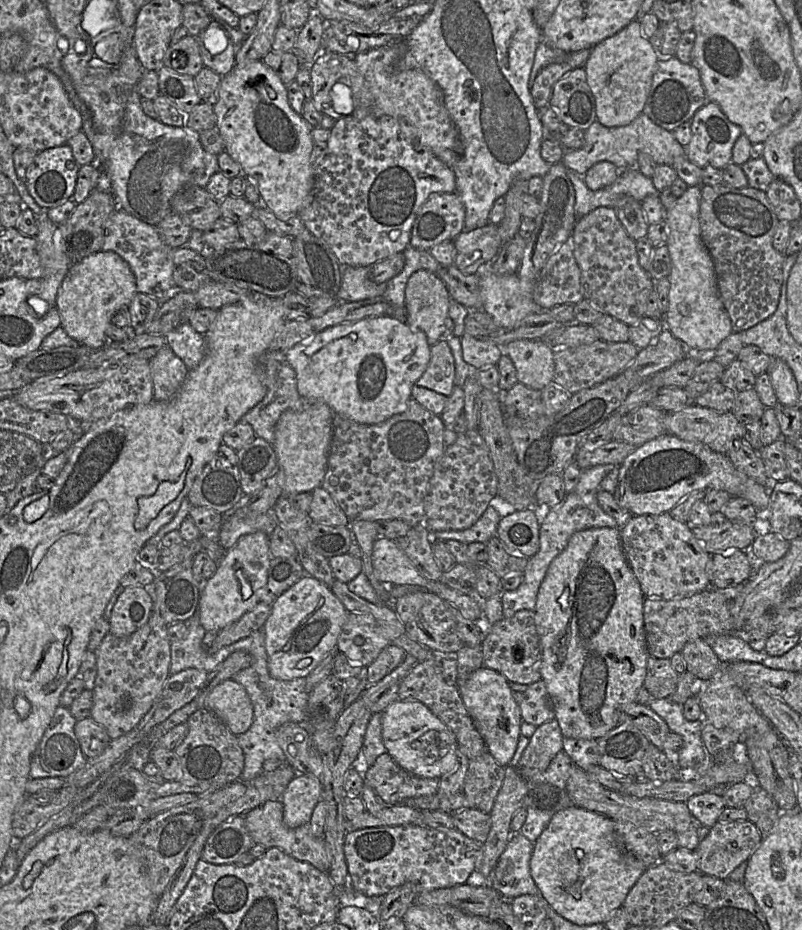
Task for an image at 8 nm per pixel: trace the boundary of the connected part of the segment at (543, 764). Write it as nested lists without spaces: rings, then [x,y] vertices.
[[[555,719],[536,727],[516,767],[529,784],[538,784],[533,783],[533,778],[543,773],[552,759],[563,750],[563,737]]]

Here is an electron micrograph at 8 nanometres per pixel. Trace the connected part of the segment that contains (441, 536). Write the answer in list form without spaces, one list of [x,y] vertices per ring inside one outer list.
[[[489,505],[482,516],[468,529],[432,533],[433,541],[456,540],[468,545],[472,542],[487,543],[497,536],[497,527],[501,516]]]

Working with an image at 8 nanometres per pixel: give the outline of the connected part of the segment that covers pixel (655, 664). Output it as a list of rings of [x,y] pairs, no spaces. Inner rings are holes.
[[[649,657],[643,687],[655,699],[669,698],[677,688],[678,676],[668,658]]]

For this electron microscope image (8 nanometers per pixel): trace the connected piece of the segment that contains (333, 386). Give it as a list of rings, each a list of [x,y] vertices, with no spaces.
[[[377,316],[328,327],[284,353],[296,373],[297,390],[301,397],[309,402],[324,402],[333,413],[357,423],[373,425],[407,409],[412,386],[430,361],[430,348],[423,332],[412,331],[406,322],[394,316]]]

